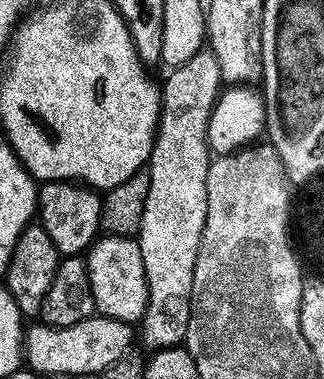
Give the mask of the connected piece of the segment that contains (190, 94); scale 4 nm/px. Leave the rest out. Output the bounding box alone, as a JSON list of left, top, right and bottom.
[139,50,223,350]

